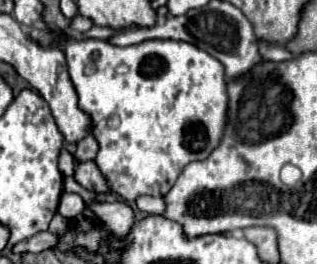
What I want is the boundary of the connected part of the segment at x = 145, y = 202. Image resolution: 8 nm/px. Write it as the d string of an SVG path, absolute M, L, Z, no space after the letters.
M139 196L135 200L135 204L139 206L139 210L145 210L149 214L161 214L161 210L165 208L165 204L159 198L153 198L153 196Z

